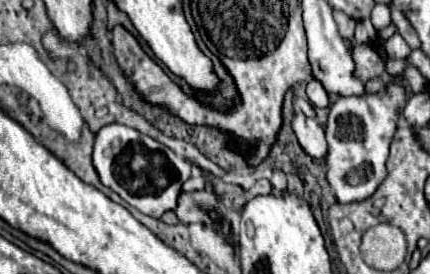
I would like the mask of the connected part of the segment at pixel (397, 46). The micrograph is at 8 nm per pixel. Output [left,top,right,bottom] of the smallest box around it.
[386,33,410,59]

